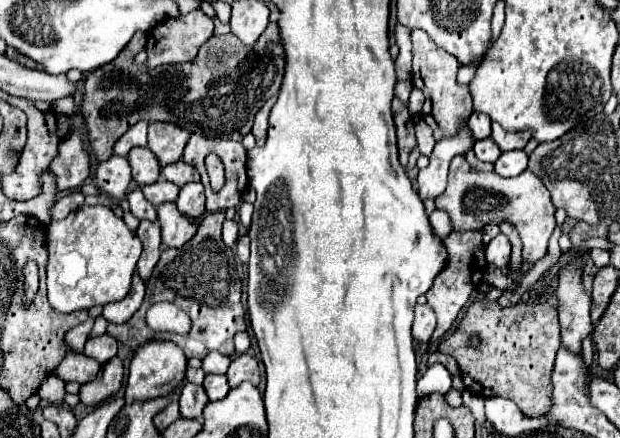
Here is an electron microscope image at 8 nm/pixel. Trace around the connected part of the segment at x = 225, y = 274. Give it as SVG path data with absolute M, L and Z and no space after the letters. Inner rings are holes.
M214 212L206 214L204 220L198 226L196 236L186 242L182 248L166 248L160 256L160 262L156 264L156 272L152 272L152 278L146 284L146 296L132 320L120 324L108 324L106 332L114 336L118 342L126 344L130 350L140 348L142 344L150 340L170 340L178 346L182 346L182 352L186 358L204 358L208 352L218 350L220 354L232 356L234 354L234 334L240 330L246 330L246 310L240 300L242 284L236 272L236 260L230 248L222 244L222 222L224 222L224 212ZM156 302L174 302L186 314L192 318L192 330L186 336L178 334L166 334L166 332L152 332L146 322L146 310L156 304ZM190 342L198 342L198 346L206 348L184 348Z

